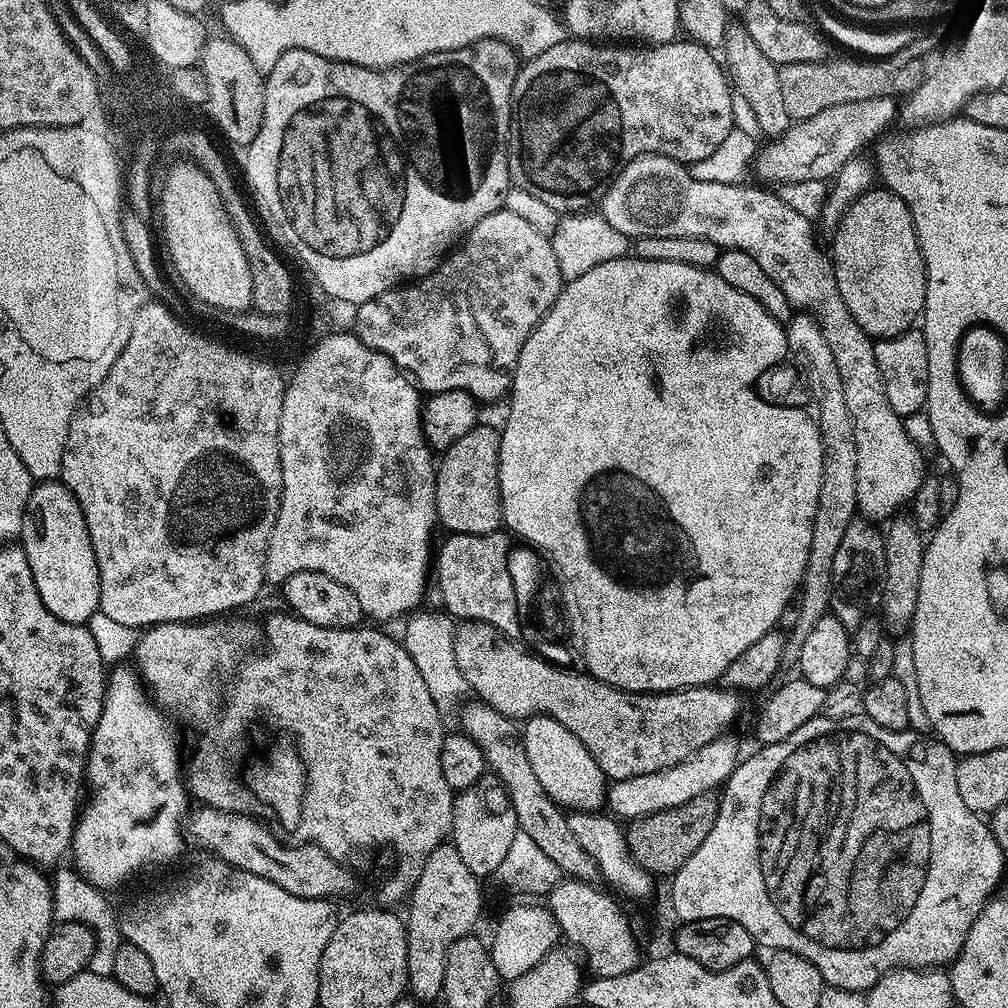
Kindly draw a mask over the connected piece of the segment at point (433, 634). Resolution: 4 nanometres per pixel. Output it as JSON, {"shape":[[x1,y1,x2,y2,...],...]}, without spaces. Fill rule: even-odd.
{"shape":[[417,611,407,617,408,625,404,628,402,643,405,650,414,658,414,664,418,666,418,672,426,681,426,686,430,689,430,698,438,706,442,714,449,714,461,707,469,695,468,683,464,681,462,670,458,668,458,658,454,656,454,638,456,637,457,621,443,611,424,612]]}

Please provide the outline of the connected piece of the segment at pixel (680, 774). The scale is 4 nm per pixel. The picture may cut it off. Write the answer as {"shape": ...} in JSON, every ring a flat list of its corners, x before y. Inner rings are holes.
{"shape":[[732,734,719,736,714,742,702,746,702,750,698,750,690,758,666,770,615,781,608,789,607,807,609,809,612,807,617,812,612,811,617,817,625,816,625,821,635,822,642,816,649,816,674,806,682,806,690,802,690,798,698,798,707,792,716,792,721,786,727,784,741,756,740,748,736,745]]}

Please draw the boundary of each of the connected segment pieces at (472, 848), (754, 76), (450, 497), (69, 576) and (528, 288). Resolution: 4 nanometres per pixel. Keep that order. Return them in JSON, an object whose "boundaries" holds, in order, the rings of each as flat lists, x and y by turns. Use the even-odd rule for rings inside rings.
{"boundaries":[[[481,782,475,788,463,789,455,797,452,806,451,843,455,844,458,854,462,854,466,870,473,872,477,878,491,877,495,873,496,868,506,858,518,831,514,806,508,792,499,782,488,783]],[[729,23,725,30,725,40,722,47,722,60,726,65,726,76,734,89,735,95,746,98,750,110,758,117,758,126,761,133,768,138,781,136,790,127,790,117,786,106,782,106,782,90,779,89,777,65,766,58,758,46,754,46,754,40,744,29,743,23]],[[484,422,443,449,436,469,436,519,445,533,490,534,501,531,500,432]],[[59,480,37,483,24,507,24,525,19,543,30,562,34,586,46,602,46,610,62,622,87,625,100,606,100,575,94,558,94,546,86,530,86,518,74,494]],[[501,210,482,218,427,276,362,302,355,309,354,335,366,346,389,356,425,393,462,390,478,402,503,401,509,395,526,338,548,313,564,283,549,233,534,230,526,218]]]}

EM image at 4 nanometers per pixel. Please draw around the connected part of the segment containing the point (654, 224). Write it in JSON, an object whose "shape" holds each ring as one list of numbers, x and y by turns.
{"shape":[[647,152,616,173,603,189,604,201,598,212,629,238,706,238,721,250,746,250,770,274,778,290,786,294,793,309,816,319,834,354,834,366,838,366,842,378,842,394,846,394,846,410,850,410,850,422,854,422,854,442,858,446,856,507,863,519,887,521,903,509,903,504,905,507,911,502,918,486,922,486,926,475,924,456,904,429,905,421,886,402,882,374,878,374,874,362,873,337,865,334,862,326,854,322,854,314,846,310,846,302,838,294,831,259,825,249,823,252,816,245,813,221,798,214,775,191,759,187,751,188,748,182,696,181,689,165,660,152]]}

